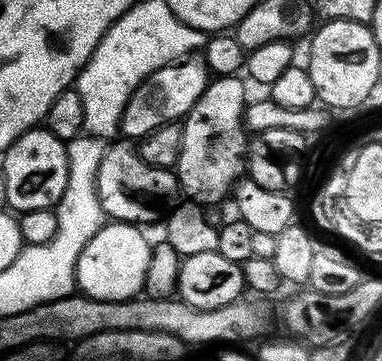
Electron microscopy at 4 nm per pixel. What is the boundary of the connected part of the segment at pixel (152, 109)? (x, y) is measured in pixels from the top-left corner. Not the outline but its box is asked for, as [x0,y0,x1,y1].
[121,58,208,142]

